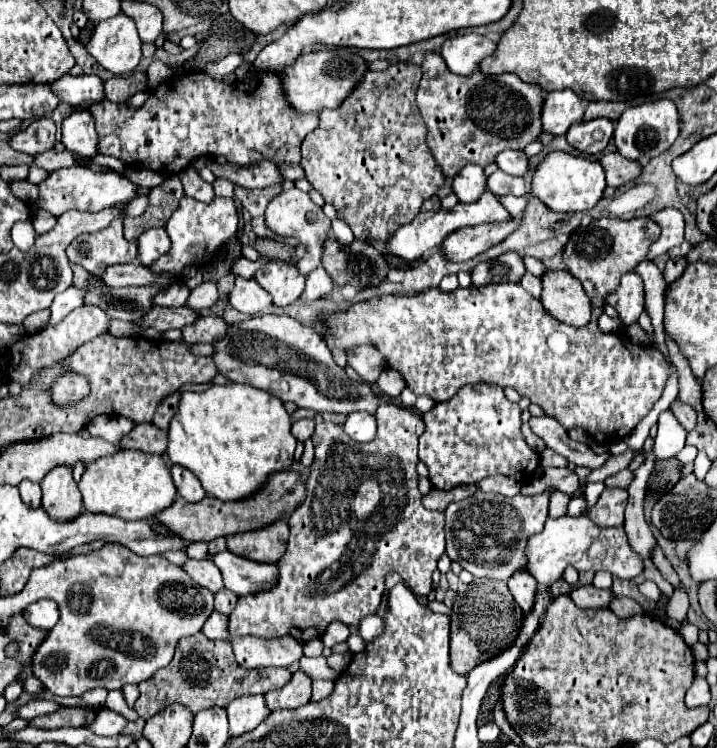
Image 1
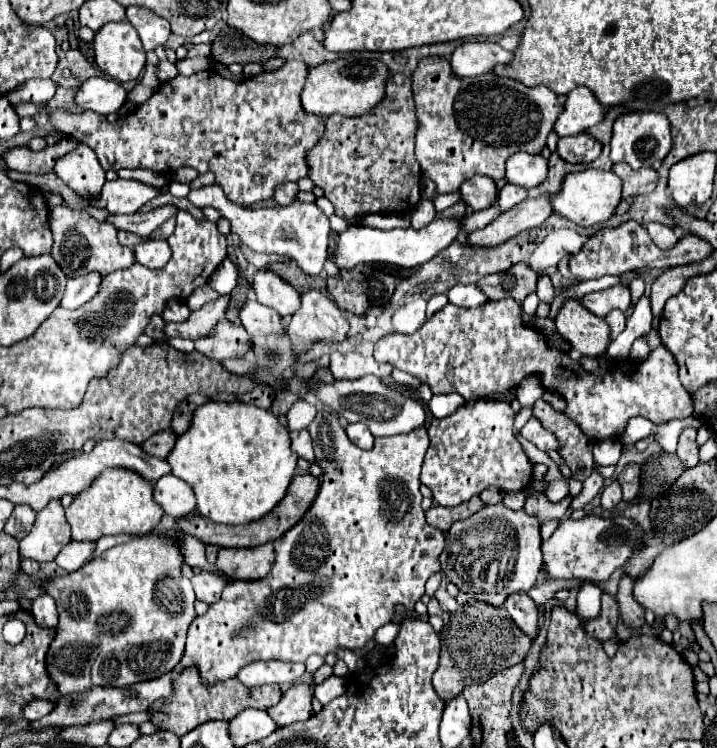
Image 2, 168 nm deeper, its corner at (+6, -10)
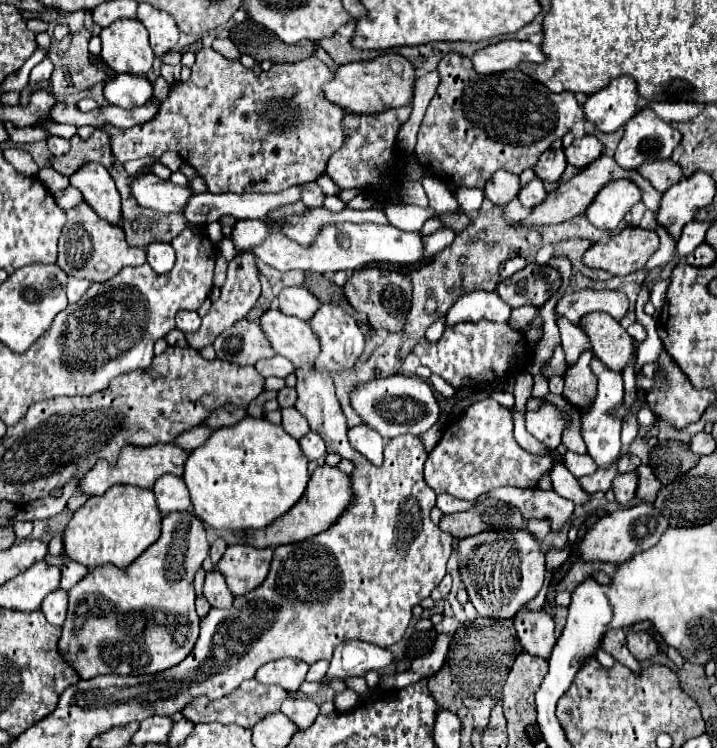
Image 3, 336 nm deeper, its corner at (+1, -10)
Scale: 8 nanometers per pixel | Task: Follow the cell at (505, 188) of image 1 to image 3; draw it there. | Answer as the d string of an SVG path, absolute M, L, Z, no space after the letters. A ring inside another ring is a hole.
M533 180L533 182L525 184L523 190L519 192L519 200L521 200L523 208L527 208L527 210L535 208L535 206L541 204L545 198L547 198L547 192L545 192L545 186L543 186L541 180Z

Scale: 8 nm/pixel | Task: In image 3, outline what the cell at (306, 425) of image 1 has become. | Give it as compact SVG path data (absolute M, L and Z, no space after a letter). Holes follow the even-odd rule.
M313 432L305 434L305 436L299 440L299 444L301 444L301 448L303 448L303 452L305 452L305 456L307 456L309 460L319 460L321 456L327 454L325 442L321 440L319 434L313 434Z

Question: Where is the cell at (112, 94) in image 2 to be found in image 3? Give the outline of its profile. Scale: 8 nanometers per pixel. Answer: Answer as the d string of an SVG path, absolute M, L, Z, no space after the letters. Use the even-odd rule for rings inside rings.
M119 74L105 86L105 98L119 108L135 108L153 98L153 82L147 76Z

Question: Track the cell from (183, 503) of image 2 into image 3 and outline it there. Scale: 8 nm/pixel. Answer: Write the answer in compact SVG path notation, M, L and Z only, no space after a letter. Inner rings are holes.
M163 474L161 478L157 478L157 482L151 490L153 490L155 502L163 514L191 508L191 496L189 496L189 490L185 488L183 478L177 478L173 474Z

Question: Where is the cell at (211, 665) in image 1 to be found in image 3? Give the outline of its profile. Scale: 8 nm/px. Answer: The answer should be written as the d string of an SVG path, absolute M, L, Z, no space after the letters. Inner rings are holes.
M245 680L239 688L235 688L229 696L221 700L209 700L205 696L193 700L189 706L185 706L183 714L187 720L193 720L195 724L199 722L221 722L221 724L239 724L245 728L253 728L259 720L263 720L269 714L279 712L279 706L287 698L287 692L281 686L265 686L259 684L257 680Z

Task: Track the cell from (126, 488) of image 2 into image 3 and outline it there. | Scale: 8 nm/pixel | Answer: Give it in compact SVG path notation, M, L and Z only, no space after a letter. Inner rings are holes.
M109 488L105 496L91 496L69 520L63 532L63 550L69 560L87 568L113 564L127 568L139 558L161 534L161 512L153 500L151 490L143 488Z

